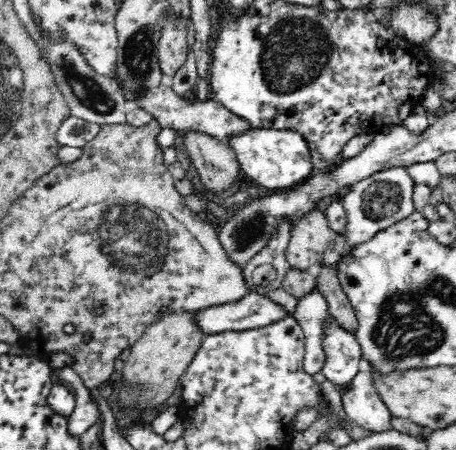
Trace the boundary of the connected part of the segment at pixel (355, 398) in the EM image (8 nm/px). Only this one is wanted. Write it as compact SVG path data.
M362 368L342 394L343 408L348 417L361 428L372 433L385 432L392 428L392 414L373 386L369 368Z

